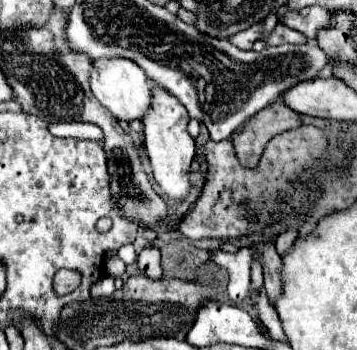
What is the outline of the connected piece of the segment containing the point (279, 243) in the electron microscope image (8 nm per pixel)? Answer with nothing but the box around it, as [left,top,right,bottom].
[275,227,299,255]

